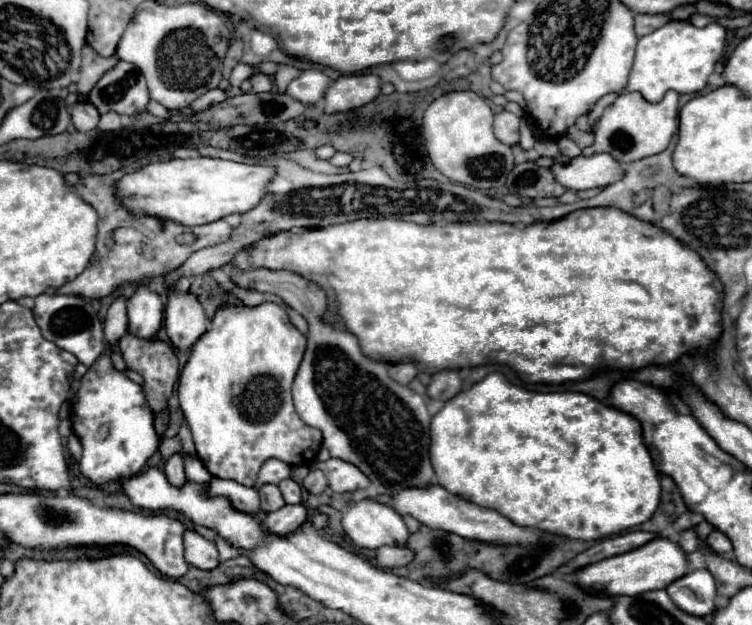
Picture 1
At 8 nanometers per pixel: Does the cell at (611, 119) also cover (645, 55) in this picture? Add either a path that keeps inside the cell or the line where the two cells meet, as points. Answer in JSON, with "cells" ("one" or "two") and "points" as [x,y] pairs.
{"cells":"two","points":[[625,91],[638,91],[651,103],[662,101],[663,97],[672,90],[680,94]]}

